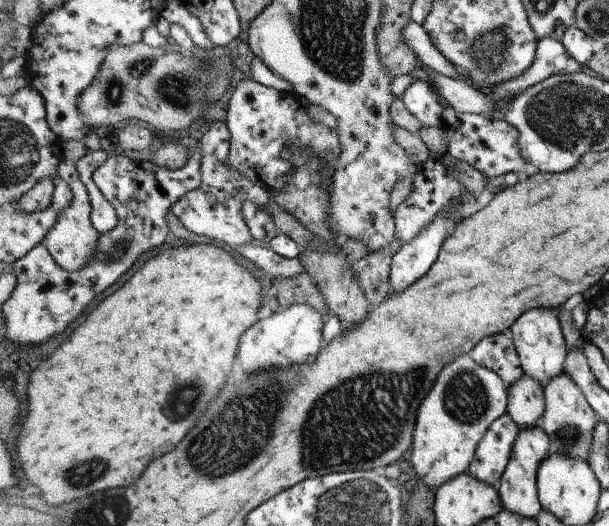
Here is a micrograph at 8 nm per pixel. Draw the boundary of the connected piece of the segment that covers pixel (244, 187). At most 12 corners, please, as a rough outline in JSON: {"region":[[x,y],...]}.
{"region":[[221,115],[198,138],[201,183],[173,204],[194,234],[232,248],[255,240],[244,203],[270,193],[225,167]]}

